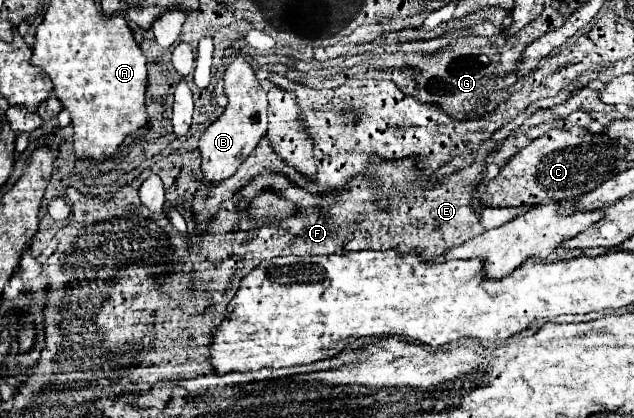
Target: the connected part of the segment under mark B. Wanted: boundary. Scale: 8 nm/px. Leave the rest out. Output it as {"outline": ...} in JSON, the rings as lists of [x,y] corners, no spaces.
{"outline":[[[238,56],[224,74],[224,92],[228,96],[228,106],[224,114],[212,122],[200,136],[200,154],[202,154],[202,174],[208,184],[220,184],[232,176],[240,162],[252,154],[252,150],[258,146],[260,138],[266,134],[268,118],[266,118],[266,92],[256,80],[254,70],[248,62],[244,62],[244,56]]]}

